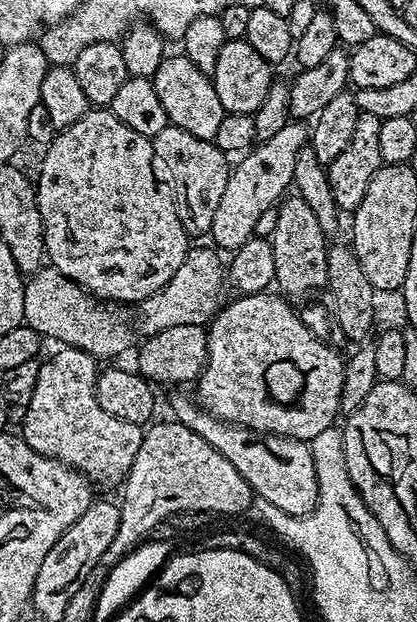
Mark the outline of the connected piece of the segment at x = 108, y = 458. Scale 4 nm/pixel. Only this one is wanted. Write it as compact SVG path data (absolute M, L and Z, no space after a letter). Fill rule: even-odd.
M60 346L58 350L52 359L44 358L38 364L39 372L34 372L35 388L32 389L31 399L22 412L24 415L21 437L29 445L29 449L61 461L74 471L80 471L92 484L99 486L100 483L103 487L109 486L110 483L122 484L130 471L130 466L133 465L137 449L141 446L144 428L138 423L113 417L113 413L105 413L105 409L101 409L95 396L95 382L101 367L95 357L77 347Z

